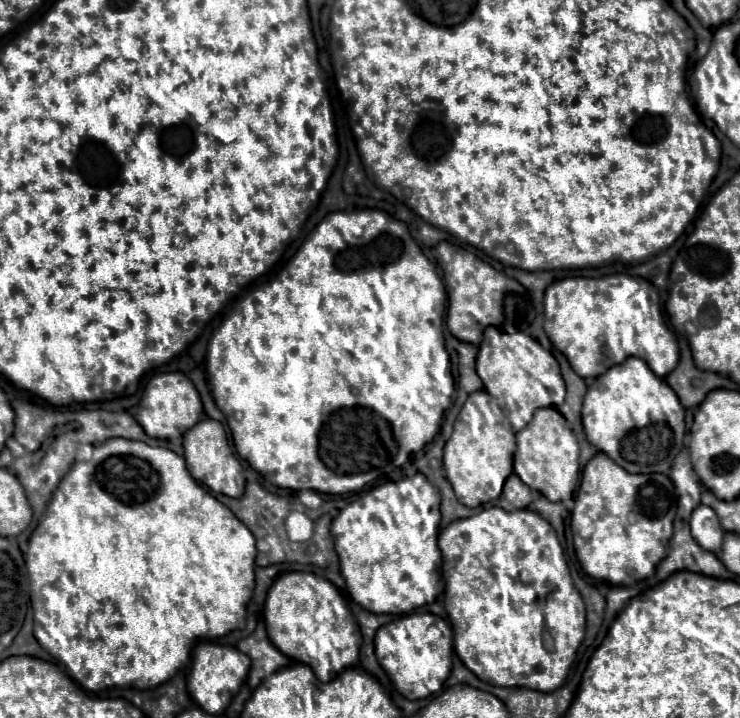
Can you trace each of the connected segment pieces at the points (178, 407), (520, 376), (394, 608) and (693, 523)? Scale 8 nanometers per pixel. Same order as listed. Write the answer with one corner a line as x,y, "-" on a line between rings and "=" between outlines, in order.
180,371
176,373
160,373
150,379
146,385
144,397
136,409
136,421
144,427
150,437
170,439
182,437
190,427
194,427
204,417
200,395
194,383
=
496,327
484,331
480,353
476,359
476,371
486,391
496,397
498,405
508,415
512,429
520,431
532,419
534,409
558,407
564,403
564,379
560,375
558,361
536,339
526,333
508,335
=
422,473
403,478
398,483
388,481
376,485
364,497
344,507
332,521
330,533
340,557
340,571
350,597
372,613
394,615
412,613
414,609
432,603
444,591
444,581
440,575
442,555
438,549
439,525
440,493
=
698,505
692,513
690,519
690,529
692,529
692,537
696,539
696,543
706,549
706,551
720,551
722,547
722,539
724,539
724,529
716,517
716,513
706,507
706,505

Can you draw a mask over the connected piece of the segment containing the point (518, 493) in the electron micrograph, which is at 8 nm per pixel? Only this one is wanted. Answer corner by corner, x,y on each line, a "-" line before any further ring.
510,475
504,483
504,491
500,495
500,499
496,501
502,509
506,511
516,511
516,509
526,509
532,503
532,489
526,487
526,483
522,483
518,479
518,475

